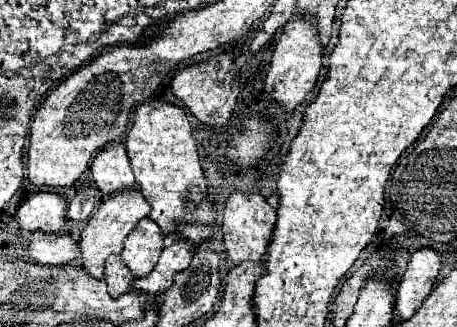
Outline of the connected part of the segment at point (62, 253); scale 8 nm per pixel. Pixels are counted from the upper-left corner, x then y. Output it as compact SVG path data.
M32 231L28 241L28 255L38 265L66 265L78 257L78 243L70 235L52 235Z

